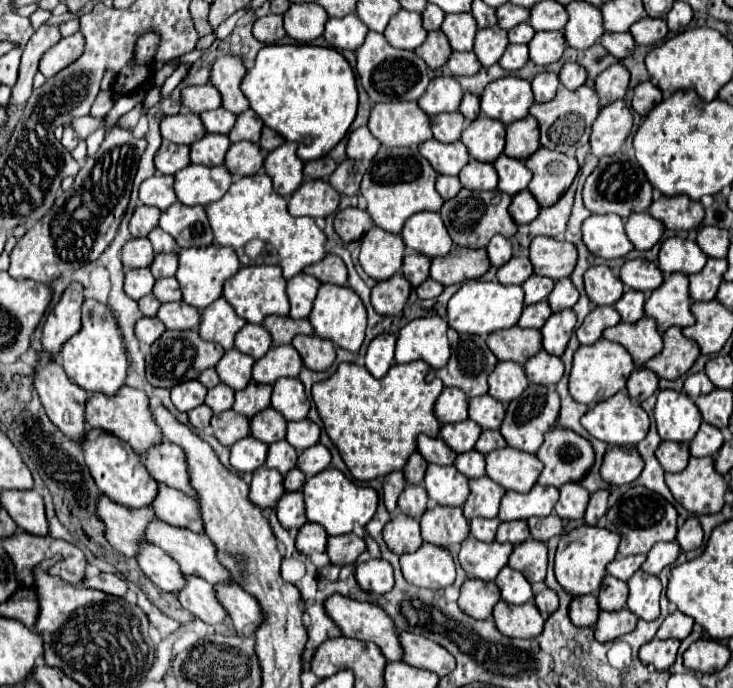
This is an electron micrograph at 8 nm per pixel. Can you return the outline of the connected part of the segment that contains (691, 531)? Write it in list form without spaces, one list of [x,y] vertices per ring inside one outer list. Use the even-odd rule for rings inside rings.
[[[695,517],[687,519],[679,529],[677,529],[677,539],[679,547],[683,551],[693,551],[703,543],[703,529]]]

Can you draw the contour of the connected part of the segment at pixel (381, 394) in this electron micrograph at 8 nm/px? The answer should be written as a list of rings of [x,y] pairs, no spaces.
[[[411,361],[407,365],[395,363],[383,379],[375,379],[365,367],[341,363],[329,379],[313,385],[313,401],[325,431],[357,481],[403,469],[417,447],[419,433],[439,435],[441,425],[433,415],[433,405],[443,391],[443,383],[441,379],[425,381],[427,373],[425,361]]]

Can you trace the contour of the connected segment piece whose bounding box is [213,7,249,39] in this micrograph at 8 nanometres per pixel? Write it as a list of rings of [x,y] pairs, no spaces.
[[[249,7],[239,9],[239,11],[237,11],[237,13],[233,13],[227,21],[223,21],[223,23],[213,31],[213,33],[217,35],[217,39],[225,39],[227,35],[231,35],[231,31],[233,31],[233,29],[235,29],[235,25],[237,25],[237,21],[239,21],[239,19],[243,19],[247,13],[249,13]]]

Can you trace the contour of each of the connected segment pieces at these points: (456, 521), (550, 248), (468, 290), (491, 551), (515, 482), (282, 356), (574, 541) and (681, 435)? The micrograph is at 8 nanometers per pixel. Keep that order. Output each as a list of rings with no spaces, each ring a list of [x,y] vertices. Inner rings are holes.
[[[433,507],[421,517],[421,537],[425,543],[449,547],[461,543],[469,535],[469,523],[461,507]]]
[[[535,237],[529,247],[533,257],[535,275],[559,281],[569,277],[577,263],[577,249],[567,241],[557,241],[553,237]]]
[[[467,281],[449,299],[447,323],[457,333],[489,335],[499,329],[517,325],[523,311],[523,289],[519,285],[501,285],[497,281]]]
[[[469,535],[461,543],[459,565],[467,573],[467,577],[475,577],[481,581],[493,581],[497,573],[507,565],[513,545],[509,543],[483,543]]]
[[[505,447],[487,455],[487,477],[507,491],[529,491],[543,469],[543,463],[525,451]]]
[[[293,345],[271,347],[265,357],[253,365],[253,379],[259,383],[275,383],[279,377],[297,377],[303,369],[303,361]]]
[[[581,525],[565,535],[561,535],[557,555],[555,555],[555,577],[559,585],[571,595],[587,595],[587,593],[597,593],[601,587],[601,581],[605,577],[605,567],[615,559],[619,547],[619,537],[617,533],[611,533],[601,527],[589,527]]]
[[[673,389],[657,393],[653,415],[663,441],[691,441],[701,425],[701,413],[691,397]]]

